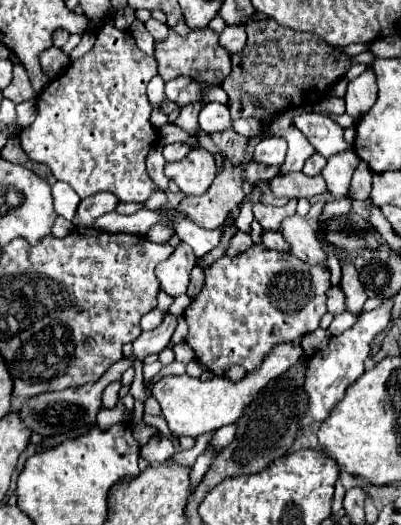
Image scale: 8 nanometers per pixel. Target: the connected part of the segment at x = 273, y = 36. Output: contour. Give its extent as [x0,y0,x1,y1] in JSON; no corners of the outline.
[223,19,351,117]

